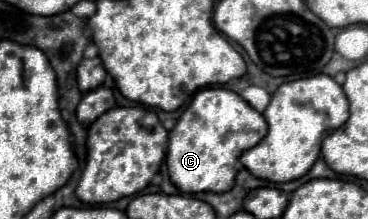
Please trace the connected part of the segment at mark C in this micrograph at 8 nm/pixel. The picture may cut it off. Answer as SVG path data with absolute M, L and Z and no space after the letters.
M208 87L200 89L186 111L180 115L178 123L170 131L170 143L168 143L168 157L166 165L170 171L170 181L184 193L200 193L200 191L214 191L214 193L226 193L234 187L236 177L236 163L238 157L248 149L260 143L268 131L266 119L262 113L258 113L252 105L248 105L240 95L236 95L230 89L222 87Z

